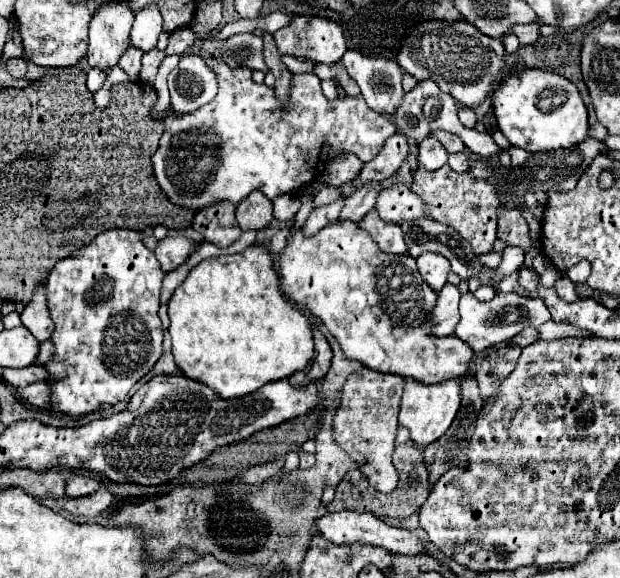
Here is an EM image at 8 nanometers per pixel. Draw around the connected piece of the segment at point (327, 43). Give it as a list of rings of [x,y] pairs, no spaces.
[[[296,16],[292,24],[274,32],[274,38],[280,54],[304,56],[322,64],[336,64],[348,50],[340,24],[318,16]]]

